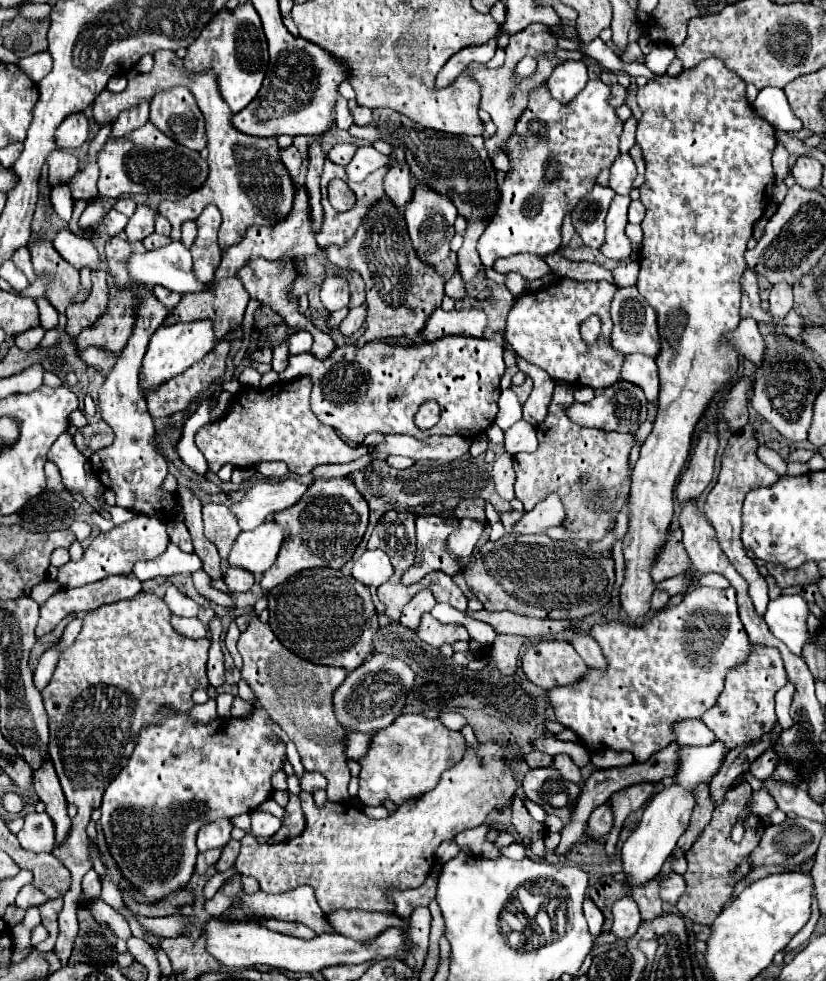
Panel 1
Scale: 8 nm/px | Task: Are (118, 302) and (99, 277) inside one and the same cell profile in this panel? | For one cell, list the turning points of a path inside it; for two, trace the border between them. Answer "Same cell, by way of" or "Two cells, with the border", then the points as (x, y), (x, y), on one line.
Two cells, with the border (73, 339), (77, 338), (85, 329), (94, 327), (107, 312), (110, 295), (109, 286), (107, 285), (109, 274)

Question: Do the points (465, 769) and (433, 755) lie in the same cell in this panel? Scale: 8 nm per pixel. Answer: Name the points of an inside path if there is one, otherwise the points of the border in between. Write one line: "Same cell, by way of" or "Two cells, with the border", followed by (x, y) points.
Two cells, with the border (423, 794), (434, 789), (441, 775), (463, 759), (467, 746)

